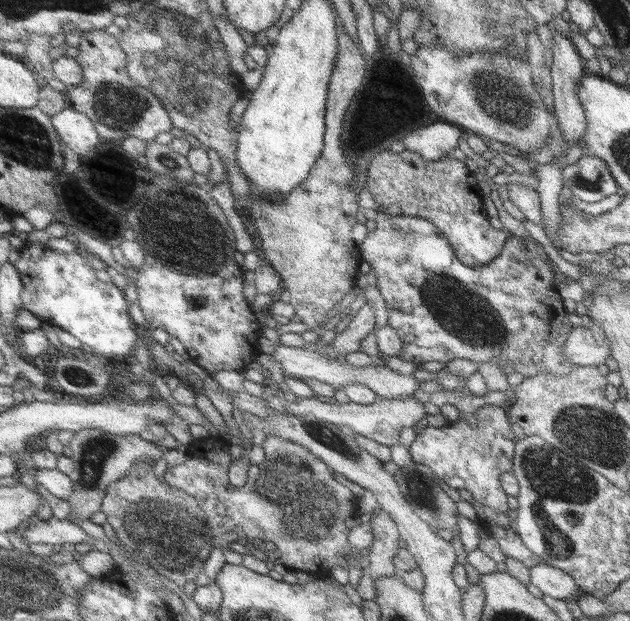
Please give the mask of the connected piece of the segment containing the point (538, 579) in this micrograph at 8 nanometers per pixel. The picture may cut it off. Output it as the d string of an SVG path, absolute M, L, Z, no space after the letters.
M545 564L530 568L529 579L530 584L540 589L544 595L556 600L566 600L580 589L566 572Z

